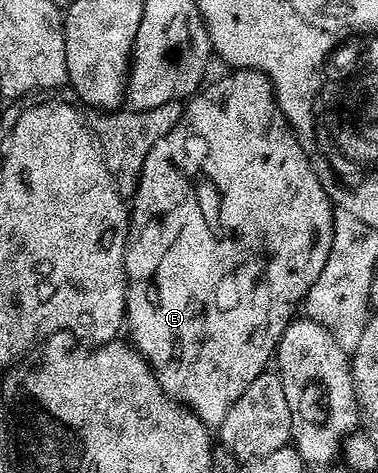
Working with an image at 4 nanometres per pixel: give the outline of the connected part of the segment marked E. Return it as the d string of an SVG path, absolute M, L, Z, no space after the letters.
M242 69L232 70L231 75L223 75L216 83L208 82L198 93L186 100L183 112L181 113L181 121L177 121L177 125L173 125L173 129L169 129L169 133L165 133L165 137L161 137L161 141L157 141L157 145L153 145L153 149L149 149L149 157L145 157L145 165L143 172L139 178L139 184L135 190L135 198L133 206L129 211L129 226L127 228L127 248L125 249L125 273L127 274L127 309L125 312L125 331L129 336L129 342L140 355L143 356L145 362L151 366L155 377L161 389L171 399L188 407L201 422L209 429L218 429L225 421L225 413L229 413L229 409L233 409L233 401L237 401L237 397L241 397L241 393L245 393L245 389L249 389L249 385L253 385L253 381L257 381L257 377L262 371L268 370L270 361L276 354L279 339L283 335L283 330L289 326L292 319L296 318L297 312L300 310L301 304L306 300L310 287L321 276L321 271L325 268L326 259L329 257L330 245L333 241L334 233L334 215L336 208L333 206L331 199L325 193L325 189L321 185L321 181L317 177L317 173L313 169L313 165L309 161L309 157L305 153L305 149L299 143L298 137L291 130L290 123L283 115L279 102L275 99L275 92L271 86L271 80L259 71L245 71Z

